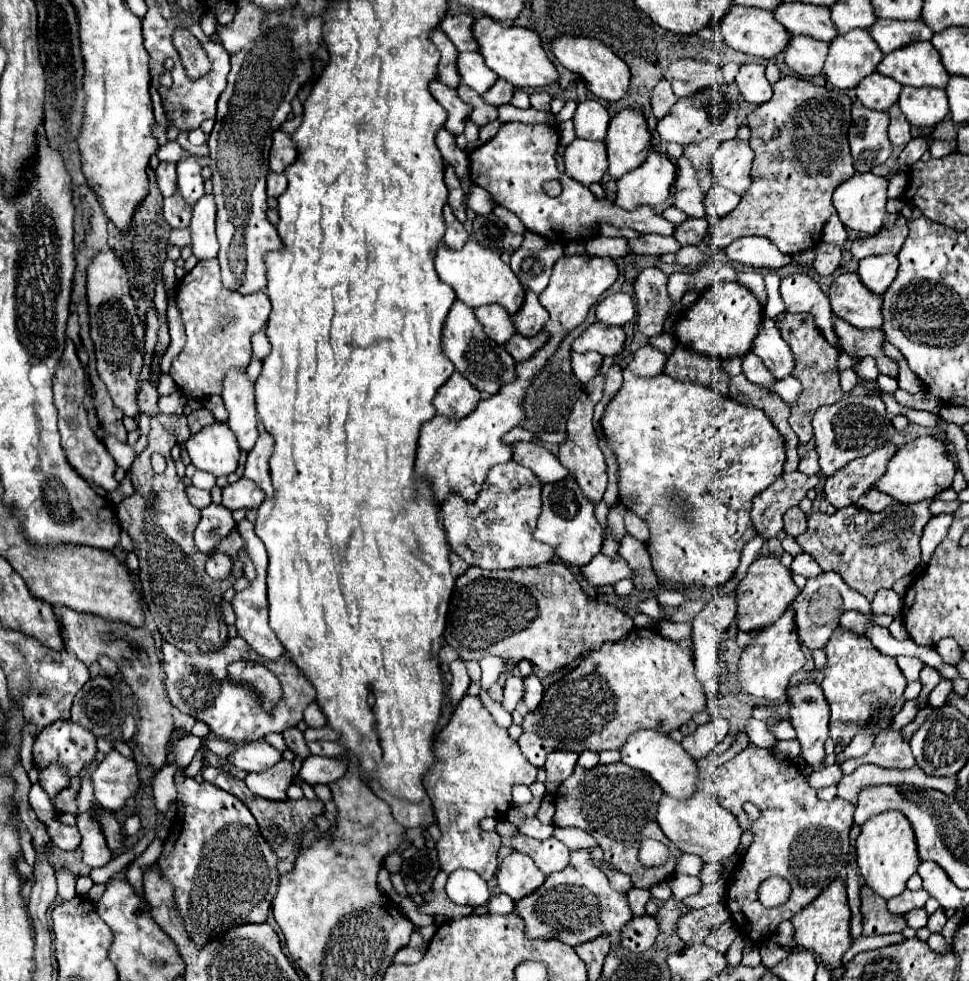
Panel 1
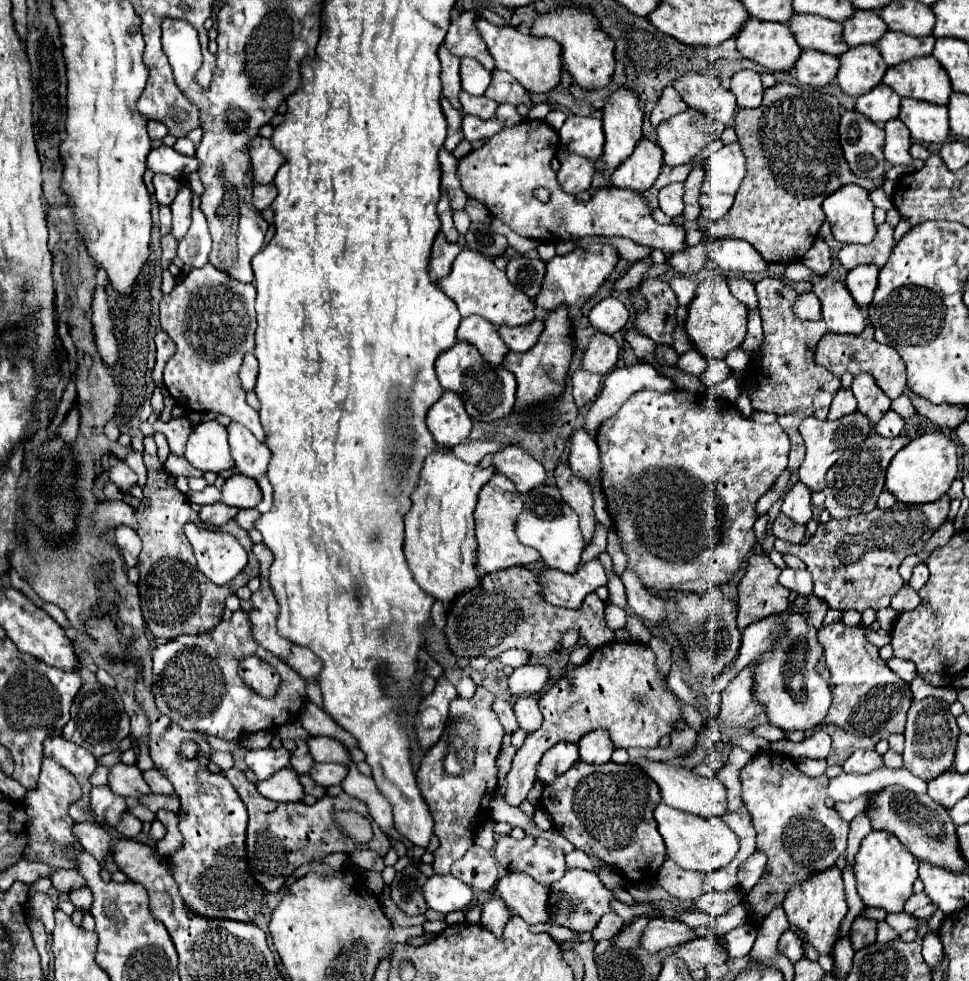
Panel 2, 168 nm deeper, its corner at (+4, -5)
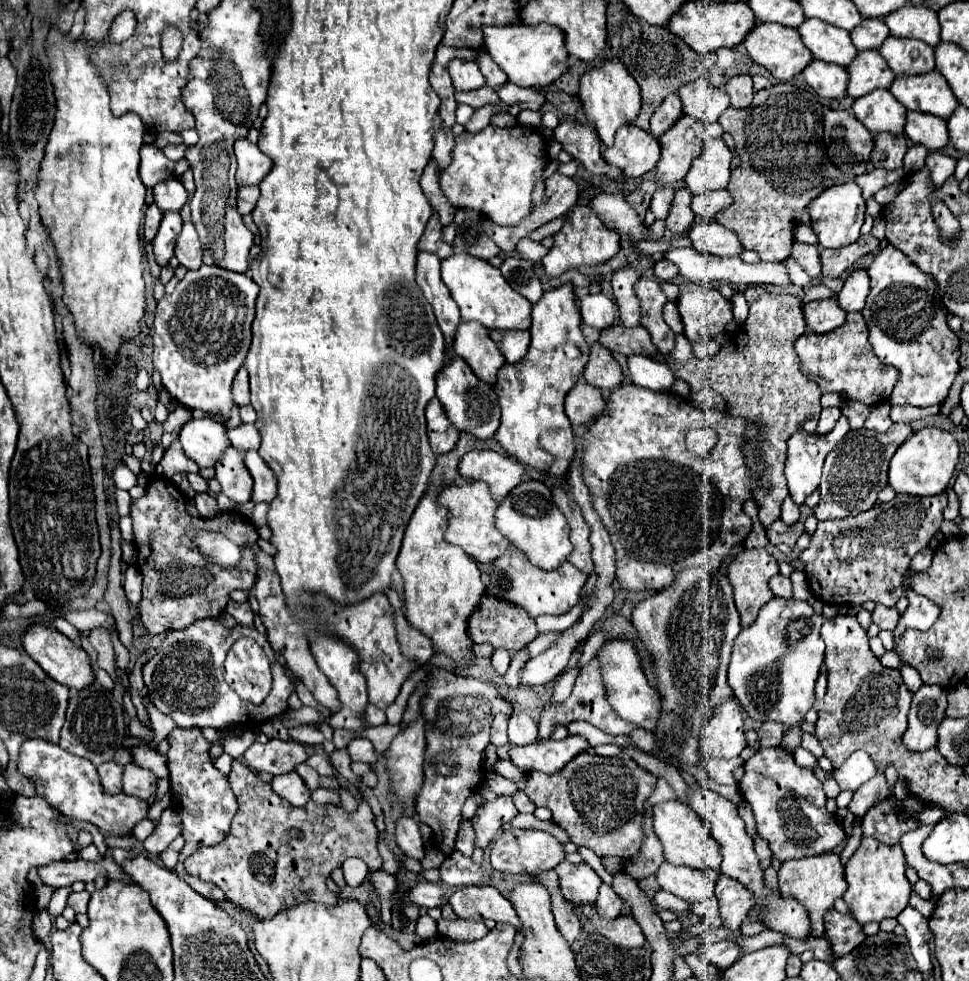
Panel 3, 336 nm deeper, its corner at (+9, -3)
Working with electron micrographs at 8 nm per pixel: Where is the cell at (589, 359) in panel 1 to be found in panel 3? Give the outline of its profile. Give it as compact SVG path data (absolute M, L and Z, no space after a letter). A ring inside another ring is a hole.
M583 378L577 380L577 384L569 390L565 398L565 414L569 416L573 426L579 426L579 422L587 422L591 414L595 414L597 418L603 412L603 408L605 408L605 400L601 390L587 384Z

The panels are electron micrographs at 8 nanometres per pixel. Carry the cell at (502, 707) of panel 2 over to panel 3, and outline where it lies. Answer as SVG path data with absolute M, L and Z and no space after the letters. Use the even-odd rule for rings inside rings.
M497 714L495 720L493 720L493 728L491 728L491 744L495 746L503 746L507 744L507 720L509 716L505 714Z

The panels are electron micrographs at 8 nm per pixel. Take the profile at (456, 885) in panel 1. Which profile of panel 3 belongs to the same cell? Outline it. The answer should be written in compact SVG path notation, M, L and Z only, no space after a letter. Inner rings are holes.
M417 882L409 892L409 900L423 908L439 908L443 904L443 888L439 882Z

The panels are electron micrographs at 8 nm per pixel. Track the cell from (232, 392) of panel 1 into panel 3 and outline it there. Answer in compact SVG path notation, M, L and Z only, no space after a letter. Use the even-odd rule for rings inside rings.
M247 450L243 462L255 480L253 502L271 502L271 498L275 498L277 494L277 482L275 474L271 474L271 468L263 462L257 450Z

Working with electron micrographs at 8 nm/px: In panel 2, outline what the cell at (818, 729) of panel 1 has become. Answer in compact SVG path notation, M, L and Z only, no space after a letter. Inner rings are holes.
M792 616L792 620L788 620L788 640L784 640L780 648L772 648L768 656L754 660L752 674L756 676L756 700L764 704L764 712L770 724L788 732L804 730L810 734L810 730L824 720L830 708L830 688L816 672L820 658L822 648L816 638L816 628L804 624L800 616Z

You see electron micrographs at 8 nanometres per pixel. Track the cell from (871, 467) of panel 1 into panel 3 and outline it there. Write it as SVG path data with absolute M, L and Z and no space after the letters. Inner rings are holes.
M893 424L889 432L877 434L873 430L851 430L837 442L837 446L827 454L823 476L821 476L821 502L815 506L815 516L819 520L847 518L869 510L877 502L877 494L887 486L887 466L895 450L911 434L909 424Z

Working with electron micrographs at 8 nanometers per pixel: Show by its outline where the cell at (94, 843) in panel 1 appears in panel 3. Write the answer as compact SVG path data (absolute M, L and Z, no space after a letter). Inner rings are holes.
M105 762L97 770L99 770L99 780L103 786L103 792L105 794L119 794L121 792L123 766L119 766L115 762Z

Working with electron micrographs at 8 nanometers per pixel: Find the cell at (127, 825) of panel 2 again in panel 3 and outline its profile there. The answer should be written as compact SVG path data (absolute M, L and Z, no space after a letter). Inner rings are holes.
M45 740L23 742L17 766L21 774L35 782L37 794L43 794L61 814L83 822L91 822L107 836L129 836L133 832L133 826L139 820L147 818L147 802L125 794L117 796L103 794L97 768L87 758L69 754L67 750L53 742Z

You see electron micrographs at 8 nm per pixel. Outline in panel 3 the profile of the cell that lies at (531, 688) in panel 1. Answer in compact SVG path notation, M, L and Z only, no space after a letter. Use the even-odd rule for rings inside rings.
M517 712L509 718L509 742L515 746L525 746L537 740L537 724L535 720L525 712Z

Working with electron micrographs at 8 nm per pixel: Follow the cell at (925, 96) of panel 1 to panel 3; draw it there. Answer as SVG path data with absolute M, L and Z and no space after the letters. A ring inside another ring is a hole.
M907 110L905 134L913 144L923 144L927 150L941 150L949 142L945 120L917 110Z

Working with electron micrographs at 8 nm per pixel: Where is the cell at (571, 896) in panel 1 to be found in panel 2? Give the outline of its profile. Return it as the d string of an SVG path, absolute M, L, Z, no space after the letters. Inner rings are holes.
M568 870L562 880L552 884L550 892L550 924L566 926L574 932L590 932L602 918L602 914L610 912L612 892L600 882L596 872L590 870Z

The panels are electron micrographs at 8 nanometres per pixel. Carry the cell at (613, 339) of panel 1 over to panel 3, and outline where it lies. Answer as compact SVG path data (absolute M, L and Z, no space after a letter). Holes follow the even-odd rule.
M595 342L591 346L591 356L583 370L583 378L601 390L613 390L621 384L623 372L611 352L605 350L605 346L601 346L599 342Z

